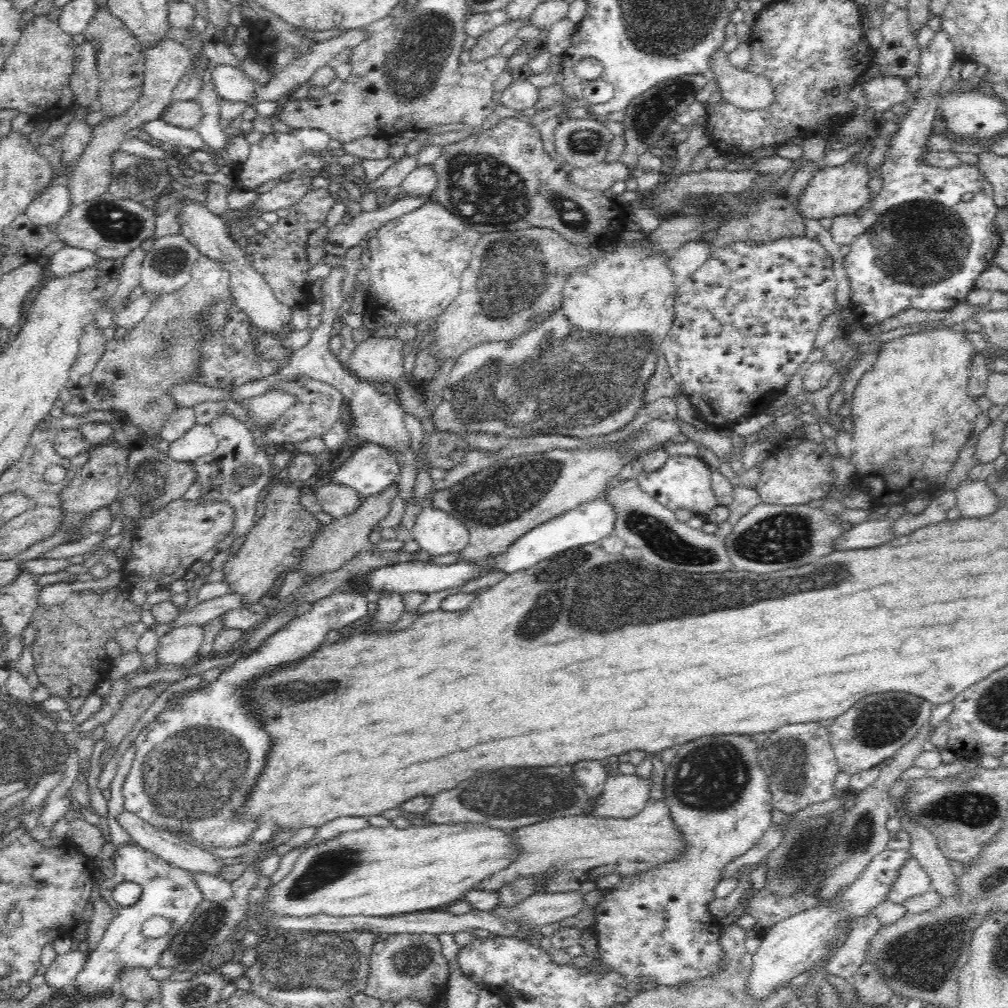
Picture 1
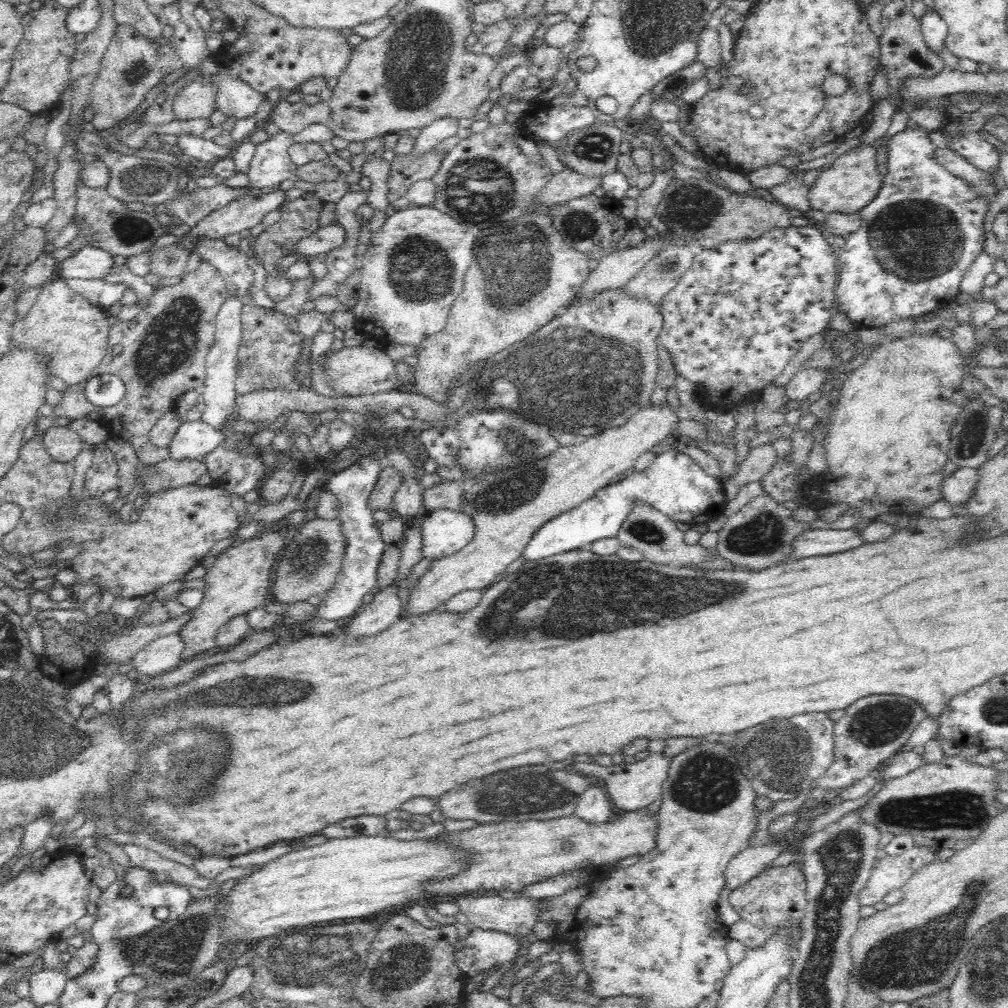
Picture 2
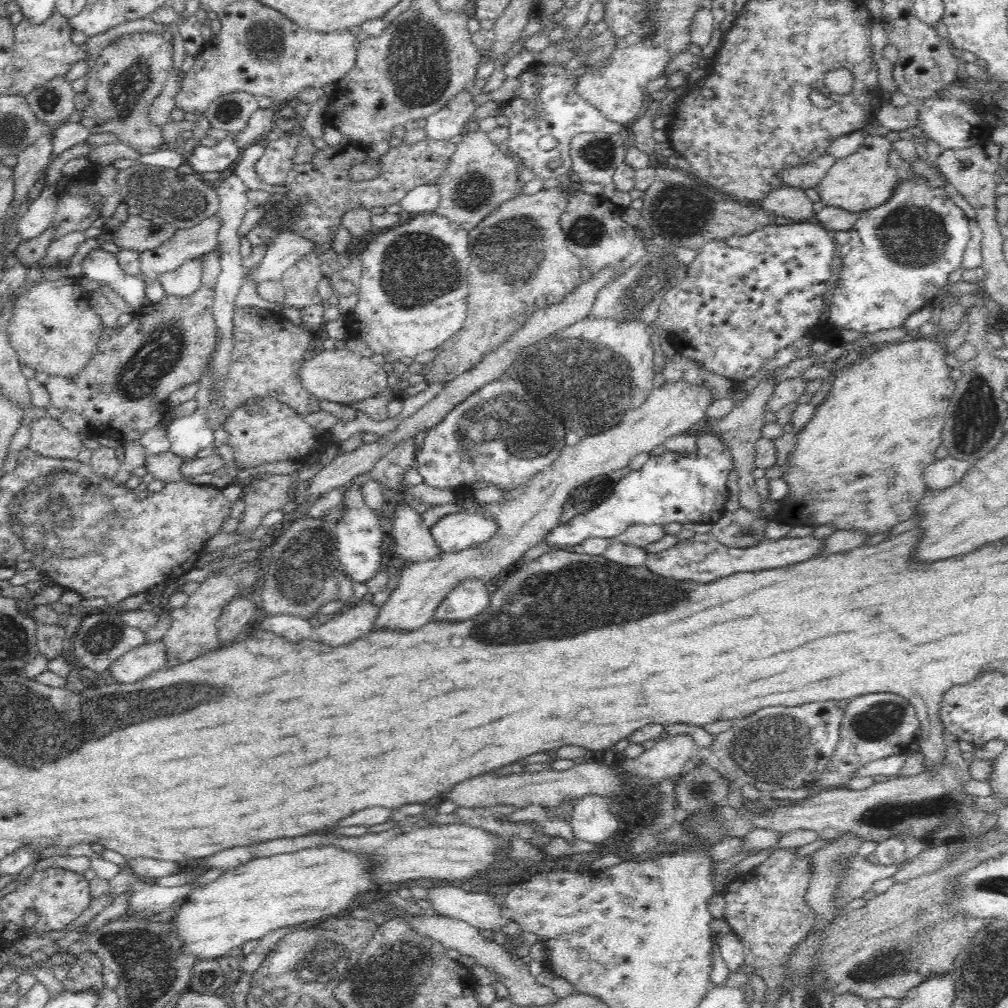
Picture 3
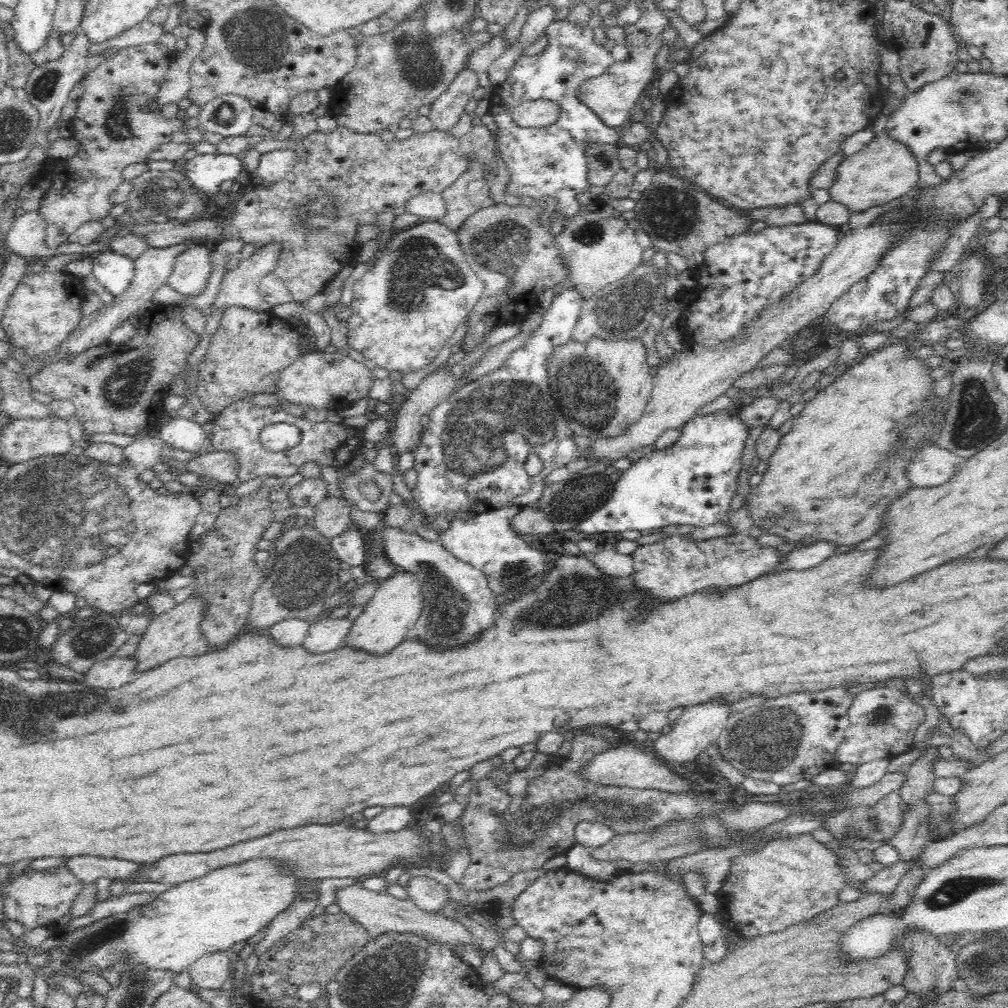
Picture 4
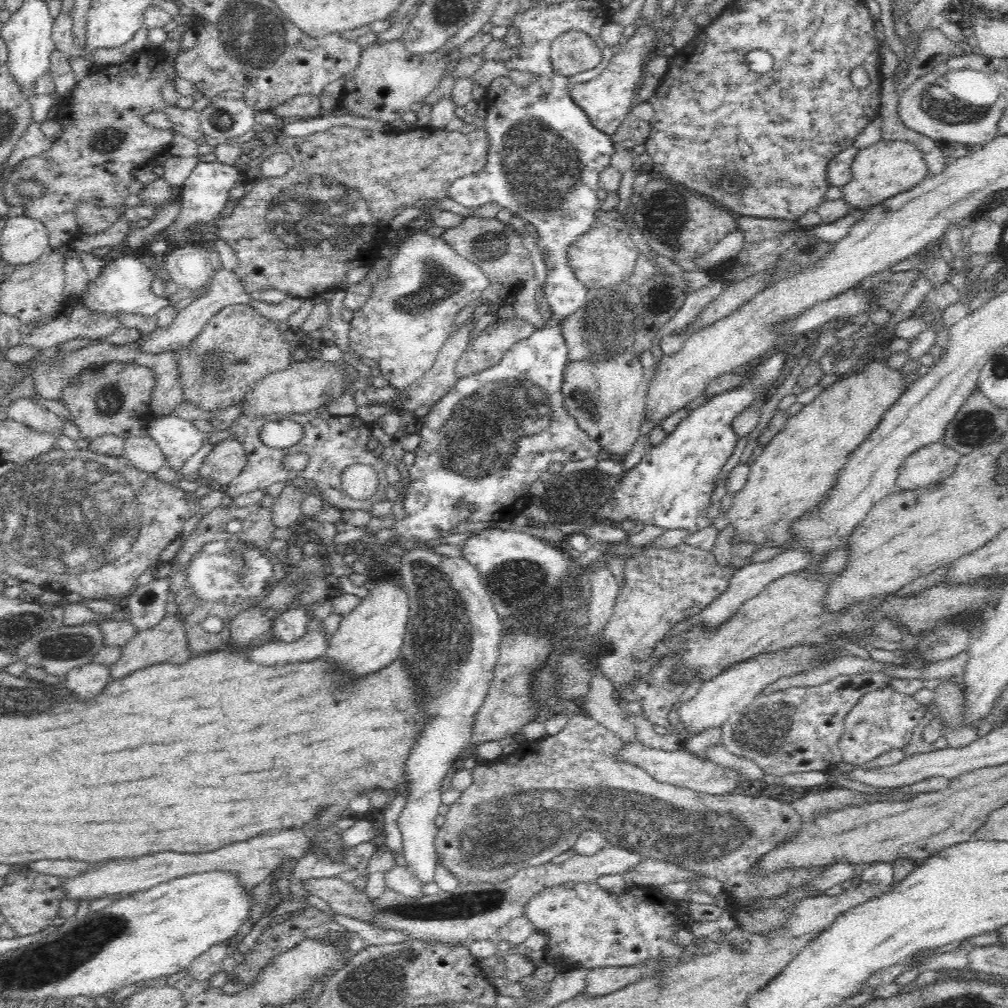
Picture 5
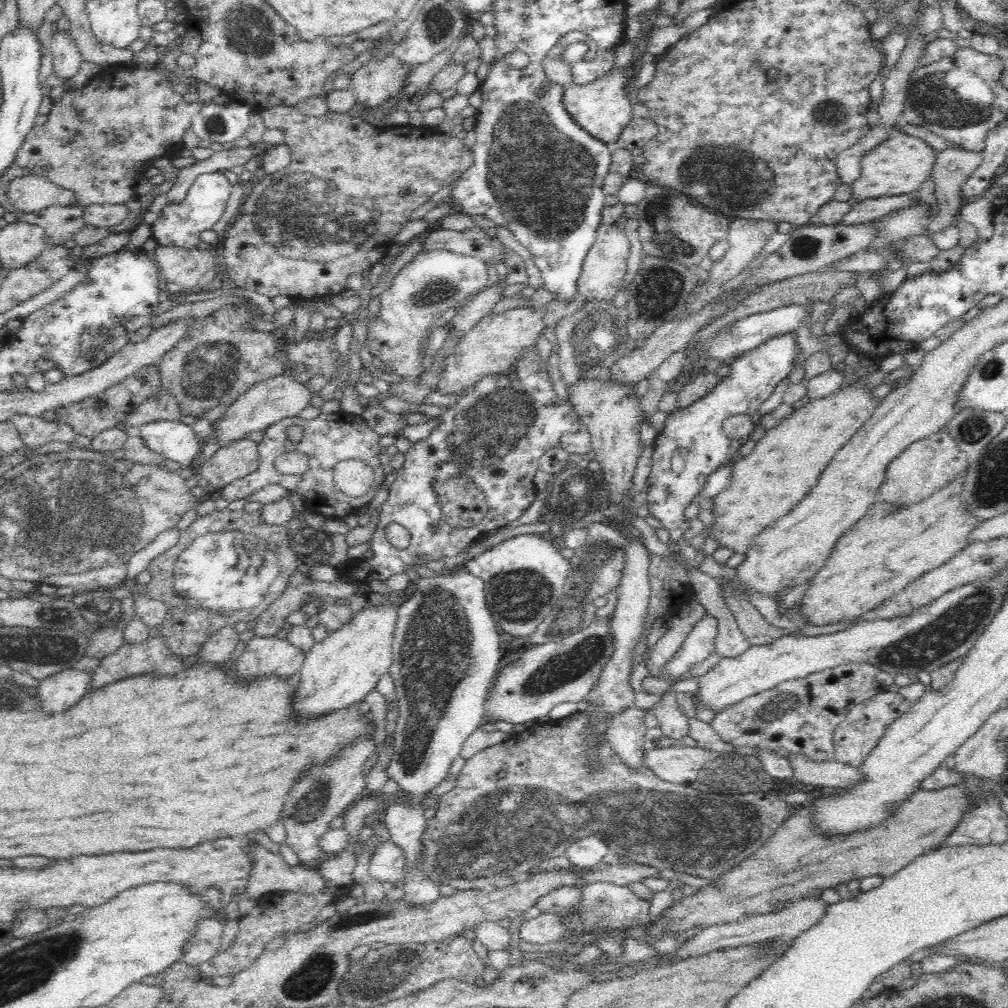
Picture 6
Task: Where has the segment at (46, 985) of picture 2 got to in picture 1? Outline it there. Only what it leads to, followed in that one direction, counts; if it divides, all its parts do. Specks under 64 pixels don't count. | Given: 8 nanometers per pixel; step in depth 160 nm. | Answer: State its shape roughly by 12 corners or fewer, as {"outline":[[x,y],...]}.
{"outline":[[88,954],[58,955],[44,974],[48,986],[74,984]]}

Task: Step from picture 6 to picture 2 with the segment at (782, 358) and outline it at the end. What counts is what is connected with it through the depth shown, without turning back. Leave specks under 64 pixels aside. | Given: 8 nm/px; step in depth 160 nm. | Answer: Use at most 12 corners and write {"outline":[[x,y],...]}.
{"outline":[[686,454],[609,484],[546,522],[526,561],[616,537],[645,502],[674,522],[716,520],[722,482]]}

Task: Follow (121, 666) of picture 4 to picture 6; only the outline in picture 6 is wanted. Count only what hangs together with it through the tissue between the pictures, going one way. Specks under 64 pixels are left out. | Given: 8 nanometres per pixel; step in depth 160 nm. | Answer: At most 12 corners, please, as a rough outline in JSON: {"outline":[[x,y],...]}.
{"outline":[[71,668],[33,690],[46,714],[74,706],[89,692],[90,671]]}

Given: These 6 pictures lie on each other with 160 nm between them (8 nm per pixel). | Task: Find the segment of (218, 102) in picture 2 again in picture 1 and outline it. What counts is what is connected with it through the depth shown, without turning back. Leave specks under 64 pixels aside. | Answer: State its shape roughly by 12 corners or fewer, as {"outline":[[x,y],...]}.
{"outline":[[238,66],[211,70],[220,99],[255,102],[254,81]]}

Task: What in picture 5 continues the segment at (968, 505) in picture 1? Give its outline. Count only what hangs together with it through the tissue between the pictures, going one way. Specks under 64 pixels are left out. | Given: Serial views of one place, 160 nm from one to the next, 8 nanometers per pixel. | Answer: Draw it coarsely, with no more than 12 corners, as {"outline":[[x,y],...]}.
{"outline":[[938,440],[908,455],[900,490],[952,476],[961,454]]}

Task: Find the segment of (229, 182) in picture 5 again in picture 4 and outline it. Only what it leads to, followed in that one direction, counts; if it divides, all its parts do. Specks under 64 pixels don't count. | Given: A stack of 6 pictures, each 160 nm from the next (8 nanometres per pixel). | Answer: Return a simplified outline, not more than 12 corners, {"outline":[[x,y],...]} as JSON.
{"outline":[[197,153],[185,175],[210,199],[238,178],[241,156]]}

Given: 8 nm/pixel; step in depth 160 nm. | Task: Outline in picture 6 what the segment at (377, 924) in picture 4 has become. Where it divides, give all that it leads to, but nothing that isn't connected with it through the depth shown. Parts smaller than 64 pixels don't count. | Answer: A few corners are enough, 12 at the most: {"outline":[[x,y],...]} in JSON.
{"outline":[[260,845],[242,892],[275,891],[314,894],[327,887],[318,870],[289,866]]}

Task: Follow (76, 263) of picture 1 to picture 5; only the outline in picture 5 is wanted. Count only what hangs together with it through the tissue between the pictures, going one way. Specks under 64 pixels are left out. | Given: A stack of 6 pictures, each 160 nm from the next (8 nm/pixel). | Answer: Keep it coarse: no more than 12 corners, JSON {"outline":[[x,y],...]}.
{"outline":[[145,258],[107,259],[81,302],[92,313],[151,317],[152,293]]}

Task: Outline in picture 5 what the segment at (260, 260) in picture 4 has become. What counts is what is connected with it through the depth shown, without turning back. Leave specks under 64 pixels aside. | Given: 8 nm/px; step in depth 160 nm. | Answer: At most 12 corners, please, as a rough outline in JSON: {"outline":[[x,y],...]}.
{"outline":[[233,271],[215,272],[207,294],[172,323],[142,335],[139,350],[174,354],[222,308],[250,304]]}

